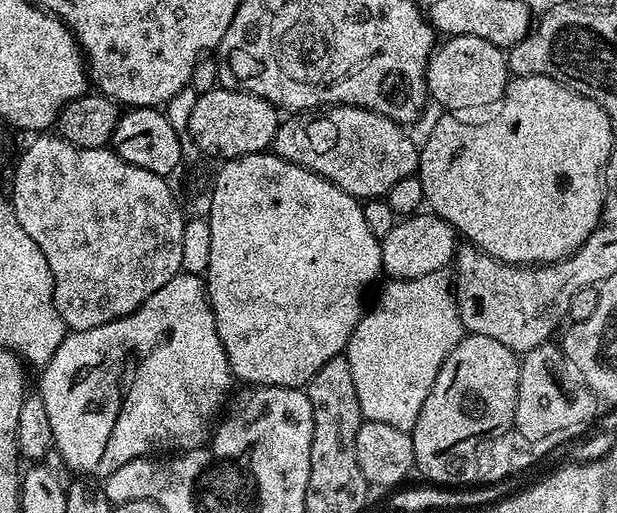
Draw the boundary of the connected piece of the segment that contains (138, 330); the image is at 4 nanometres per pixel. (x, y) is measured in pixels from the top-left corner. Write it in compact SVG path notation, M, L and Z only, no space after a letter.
M180 272L174 278L170 278L170 282L162 286L162 290L150 294L150 298L146 298L146 302L142 302L142 306L128 316L118 318L114 322L106 322L106 326L94 326L94 330L69 331L65 335L62 346L58 346L50 362L45 364L39 374L41 376L38 394L43 404L46 405L46 414L50 418L55 451L57 453L60 451L65 466L70 471L77 472L80 475L77 477L80 478L96 478L92 476L103 478L114 470L118 470L118 466L126 466L126 462L139 456L160 454L165 450L195 450L207 445L210 439L210 429L217 419L216 411L220 408L220 400L229 399L233 391L232 384L234 385L234 377L230 370L230 362L226 358L226 350L222 346L222 338L218 338L218 326L214 322L205 281L199 276L191 276L185 272Z

